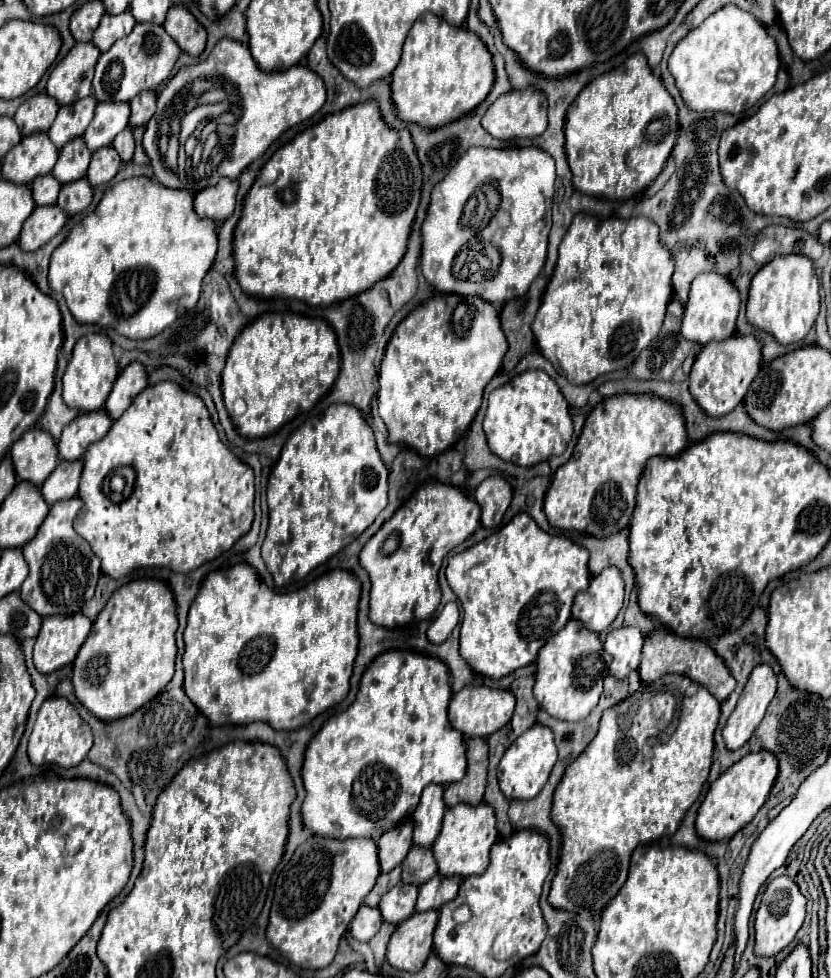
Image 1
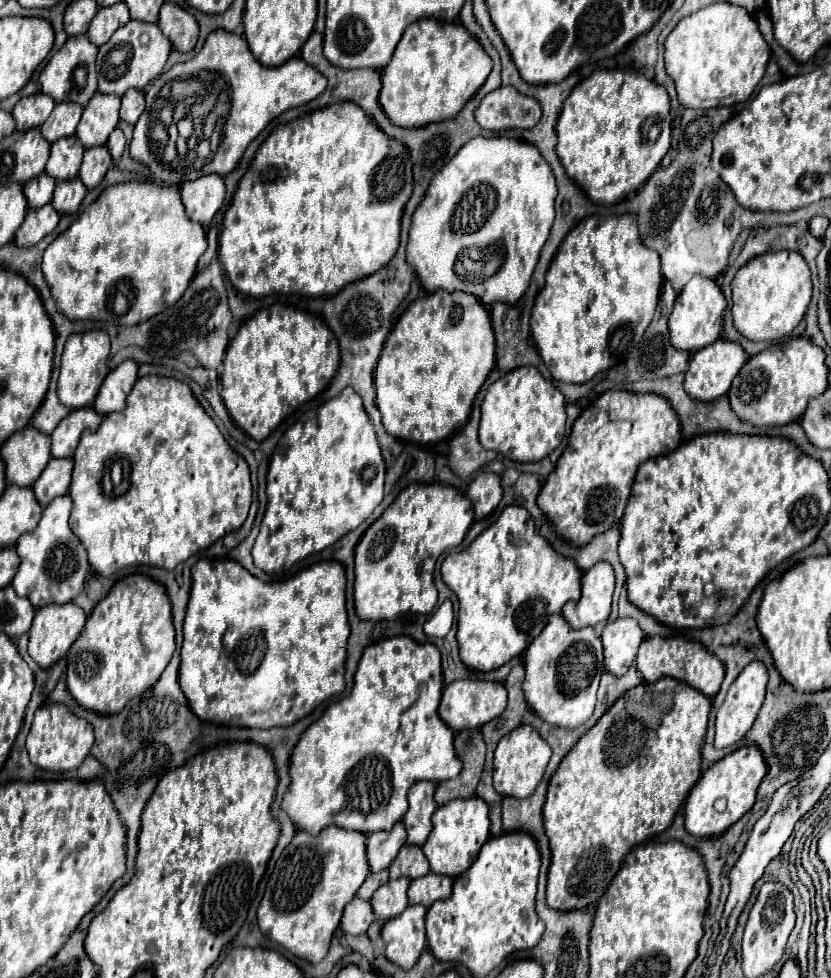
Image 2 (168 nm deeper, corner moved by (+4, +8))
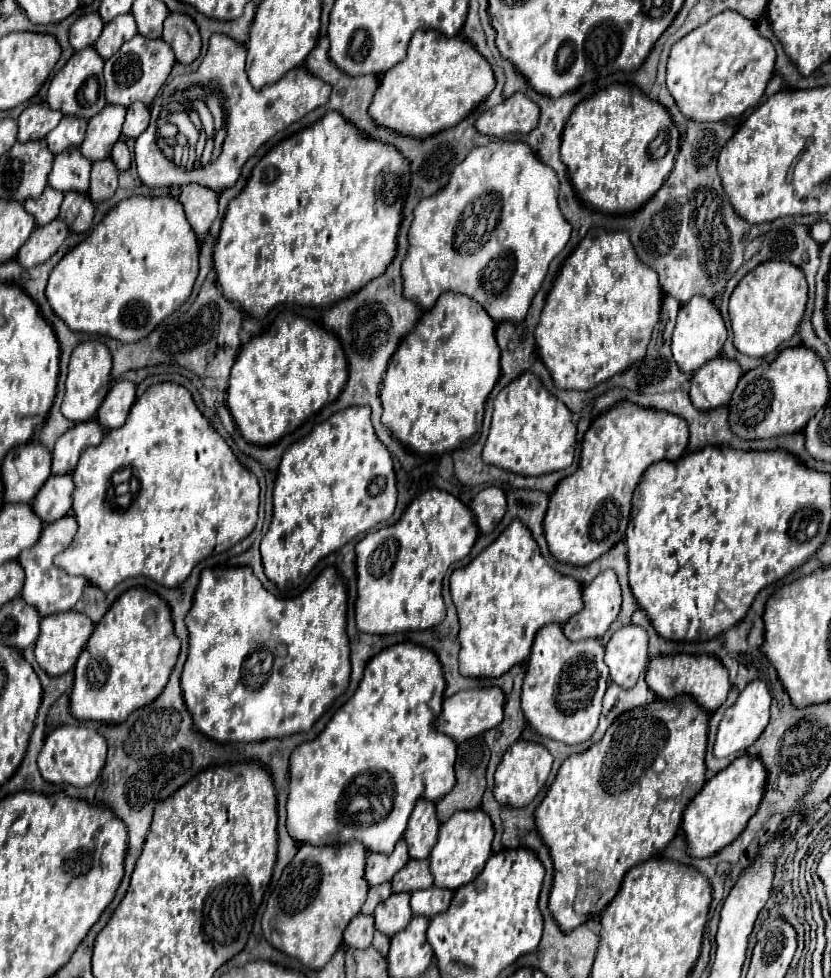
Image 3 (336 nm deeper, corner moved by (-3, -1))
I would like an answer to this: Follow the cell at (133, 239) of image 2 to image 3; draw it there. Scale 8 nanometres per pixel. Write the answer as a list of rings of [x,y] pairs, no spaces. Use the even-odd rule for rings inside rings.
[[[129,197],[119,201],[105,217],[103,221],[89,233],[87,239],[83,239],[77,247],[73,247],[51,271],[49,275],[49,283],[47,283],[47,299],[51,309],[67,323],[67,327],[71,327],[71,331],[81,331],[81,333],[99,333],[99,335],[109,335],[111,339],[123,341],[123,343],[133,343],[139,341],[143,337],[147,337],[157,323],[161,323],[165,317],[169,317],[173,311],[177,311],[187,297],[191,295],[193,283],[197,279],[199,273],[199,241],[197,235],[191,231],[191,225],[185,219],[185,211],[183,205],[173,199],[173,197]]]

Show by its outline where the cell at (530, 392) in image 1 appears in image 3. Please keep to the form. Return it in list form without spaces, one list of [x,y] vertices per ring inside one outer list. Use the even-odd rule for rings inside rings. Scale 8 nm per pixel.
[[[533,373],[513,379],[493,405],[491,431],[483,449],[483,461],[519,475],[545,475],[571,465],[577,445],[577,429],[571,411],[547,393]]]

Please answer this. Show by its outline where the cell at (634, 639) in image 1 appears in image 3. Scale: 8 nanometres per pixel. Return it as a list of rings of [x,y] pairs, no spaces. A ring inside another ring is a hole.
[[[627,625],[615,631],[605,647],[605,663],[611,671],[611,681],[619,687],[633,687],[641,671],[649,663],[647,631],[639,625]]]

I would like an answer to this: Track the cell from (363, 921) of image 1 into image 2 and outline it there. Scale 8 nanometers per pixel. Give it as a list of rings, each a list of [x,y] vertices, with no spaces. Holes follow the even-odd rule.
[[[354,898],[346,908],[340,922],[344,934],[364,934],[368,926],[374,922],[374,912],[368,900]]]

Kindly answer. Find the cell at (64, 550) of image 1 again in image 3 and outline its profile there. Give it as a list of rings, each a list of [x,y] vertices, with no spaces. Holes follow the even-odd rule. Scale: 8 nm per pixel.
[[[65,515],[63,519],[57,519],[55,523],[45,525],[35,547],[29,547],[27,551],[23,551],[23,555],[19,555],[19,563],[25,569],[25,585],[23,585],[21,597],[27,603],[35,605],[41,617],[73,609],[83,593],[83,587],[87,585],[87,579],[71,577],[61,567],[55,565],[55,557],[71,545],[75,531],[77,531],[77,519],[73,515]]]

